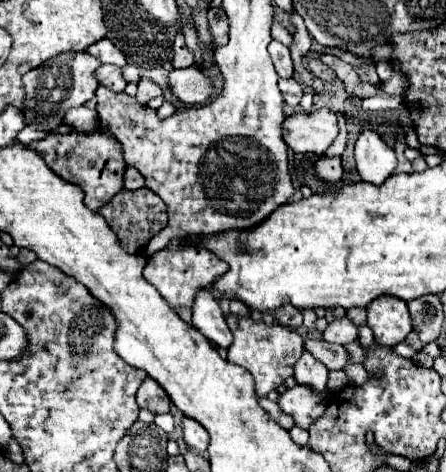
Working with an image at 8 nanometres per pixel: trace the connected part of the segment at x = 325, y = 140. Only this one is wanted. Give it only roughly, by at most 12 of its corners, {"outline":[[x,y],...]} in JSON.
{"outline":[[330,110],[294,114],[284,142],[294,152],[324,154],[338,136]]}

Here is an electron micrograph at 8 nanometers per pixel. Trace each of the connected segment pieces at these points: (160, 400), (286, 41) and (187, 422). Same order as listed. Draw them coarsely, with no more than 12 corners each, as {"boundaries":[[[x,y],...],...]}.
{"boundaries":[[[146,378],[138,390],[138,406],[154,414],[170,410],[160,384]],[[280,22],[272,26],[272,38],[284,46],[292,44],[292,34]],[[182,418],[188,448],[206,452],[210,438],[198,422]]]}

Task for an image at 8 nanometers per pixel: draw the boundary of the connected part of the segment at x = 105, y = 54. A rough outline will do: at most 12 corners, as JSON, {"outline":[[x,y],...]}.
{"outline":[[108,38],[92,44],[86,52],[102,64],[120,68],[124,54]]}

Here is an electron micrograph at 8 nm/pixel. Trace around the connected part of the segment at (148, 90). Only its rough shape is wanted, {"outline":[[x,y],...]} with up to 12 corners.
{"outline":[[140,80],[136,100],[146,106],[162,94],[162,88]]}

